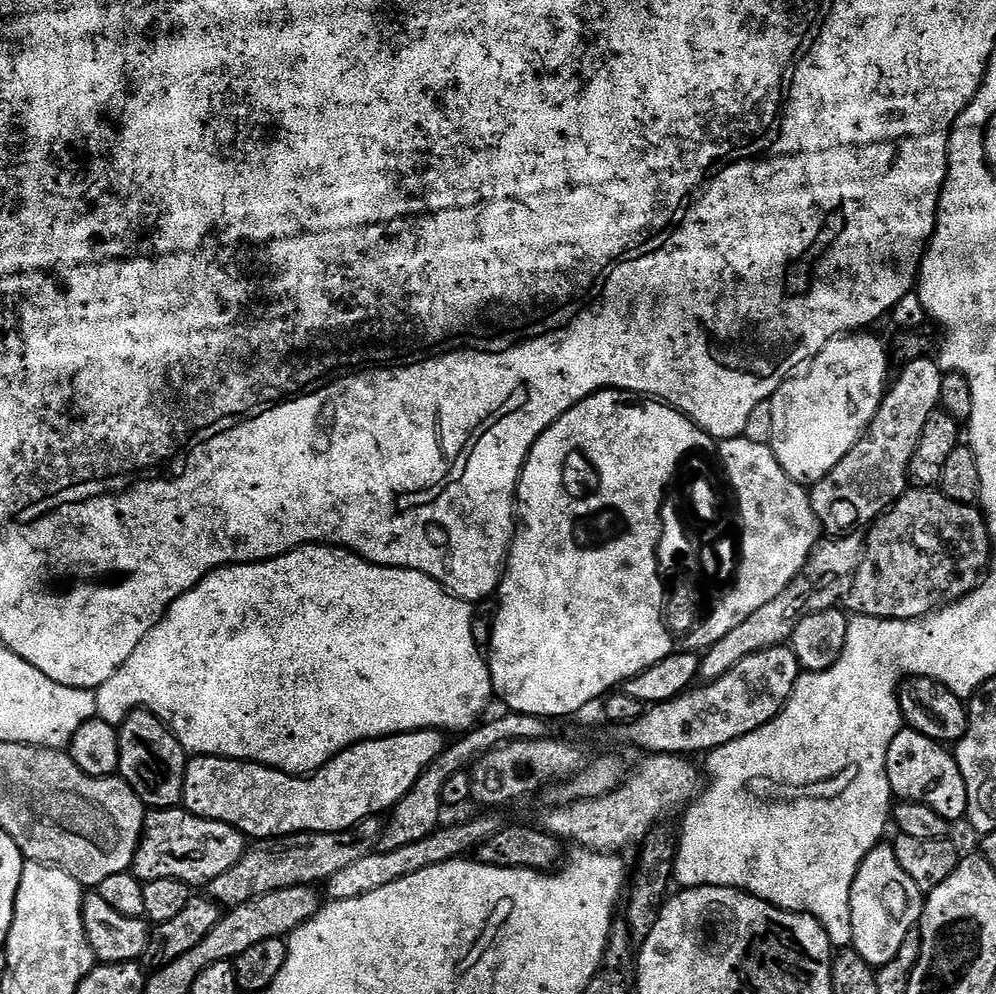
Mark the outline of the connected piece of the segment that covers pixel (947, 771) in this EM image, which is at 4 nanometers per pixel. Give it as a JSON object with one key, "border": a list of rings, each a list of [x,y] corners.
{"border":[[[901,727],[894,742],[890,742],[888,751],[888,777],[892,795],[901,801],[917,800],[920,804],[930,806],[949,822],[963,821],[968,815],[966,782],[955,755],[944,748],[947,747],[941,741],[932,740],[913,728]]]}

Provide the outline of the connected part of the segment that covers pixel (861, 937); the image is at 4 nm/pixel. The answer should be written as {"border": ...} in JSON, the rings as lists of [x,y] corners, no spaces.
{"border":[[[881,842],[866,854],[852,883],[852,943],[851,947],[873,970],[878,970],[902,950],[902,942],[913,935],[924,914],[925,893],[902,870],[891,843]]]}

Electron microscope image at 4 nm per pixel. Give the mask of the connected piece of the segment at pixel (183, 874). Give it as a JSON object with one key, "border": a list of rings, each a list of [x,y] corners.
{"border":[[[183,806],[161,808],[144,821],[144,836],[136,851],[134,875],[141,882],[178,878],[193,886],[204,886],[230,870],[244,857],[245,851],[246,837],[234,826],[196,816]]]}

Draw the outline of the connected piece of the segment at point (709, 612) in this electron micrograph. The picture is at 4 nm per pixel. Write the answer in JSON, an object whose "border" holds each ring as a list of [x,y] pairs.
{"border":[[[743,438],[723,441],[720,445],[720,459],[723,466],[728,470],[727,474],[722,474],[718,470],[716,472],[714,470],[696,470],[694,464],[692,464],[692,450],[696,450],[698,446],[700,446],[700,441],[692,448],[685,449],[684,453],[681,453],[680,459],[677,460],[676,465],[673,465],[673,470],[669,473],[668,480],[665,480],[664,488],[661,489],[660,507],[657,513],[660,523],[656,537],[655,560],[656,577],[660,582],[661,591],[660,609],[671,618],[673,623],[675,621],[692,622],[696,618],[695,629],[685,638],[684,644],[689,648],[689,650],[687,649],[689,653],[703,654],[718,642],[722,642],[722,638],[726,638],[726,634],[730,634],[730,630],[742,626],[742,622],[746,622],[746,618],[750,618],[750,614],[762,610],[762,606],[766,606],[766,602],[774,602],[774,598],[778,598],[778,594],[782,594],[782,590],[786,590],[792,585],[793,580],[803,572],[811,552],[816,549],[816,545],[822,536],[822,529],[820,519],[814,512],[809,489],[805,485],[799,484],[780,465],[771,444],[750,442]]]}

